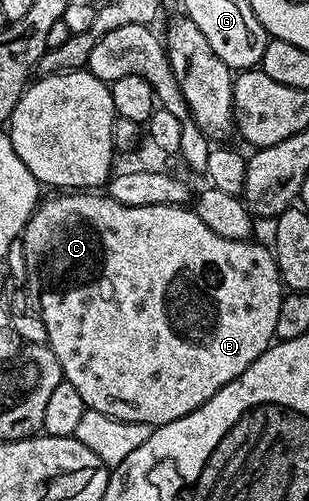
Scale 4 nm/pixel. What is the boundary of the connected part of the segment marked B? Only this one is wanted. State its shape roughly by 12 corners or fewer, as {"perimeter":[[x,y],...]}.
{"perimeter":[[45,198],[106,231],[38,308],[89,411],[158,428],[271,347],[286,288],[184,205]]}

